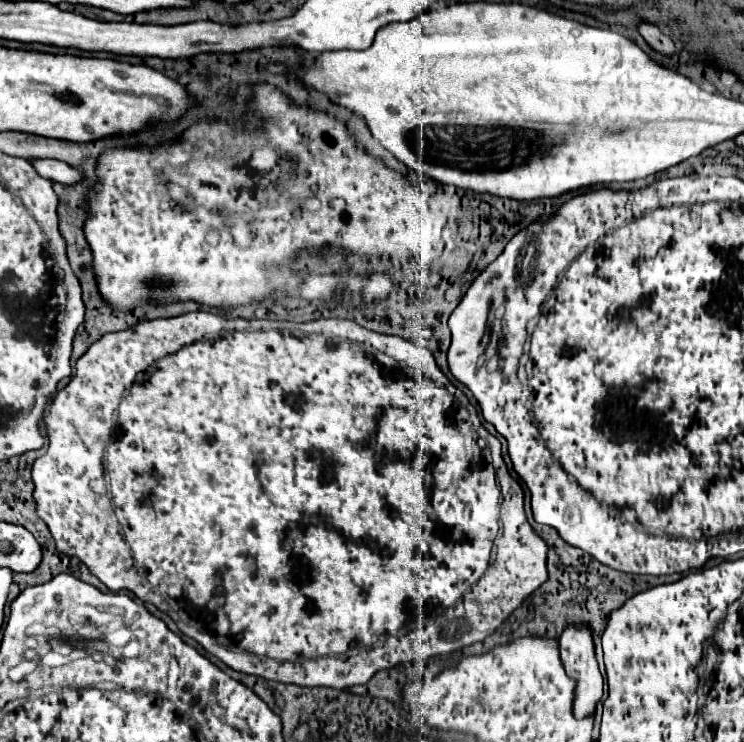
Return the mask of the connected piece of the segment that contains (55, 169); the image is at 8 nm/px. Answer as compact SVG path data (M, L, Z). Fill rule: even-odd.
M33 160L31 162L33 168L47 180L51 182L57 182L57 184L65 184L65 186L73 186L77 182L81 182L85 178L85 174L81 170L75 170L71 168L69 164L65 162L59 162L59 160Z

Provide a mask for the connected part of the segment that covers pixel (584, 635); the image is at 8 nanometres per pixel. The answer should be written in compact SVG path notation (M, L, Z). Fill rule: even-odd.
M571 626L565 628L565 632L559 638L559 650L561 650L561 660L567 666L567 674L575 680L575 698L573 698L573 716L585 718L595 714L595 706L603 696L603 676L599 672L597 660L595 660L595 648L591 640L591 632L585 626Z

